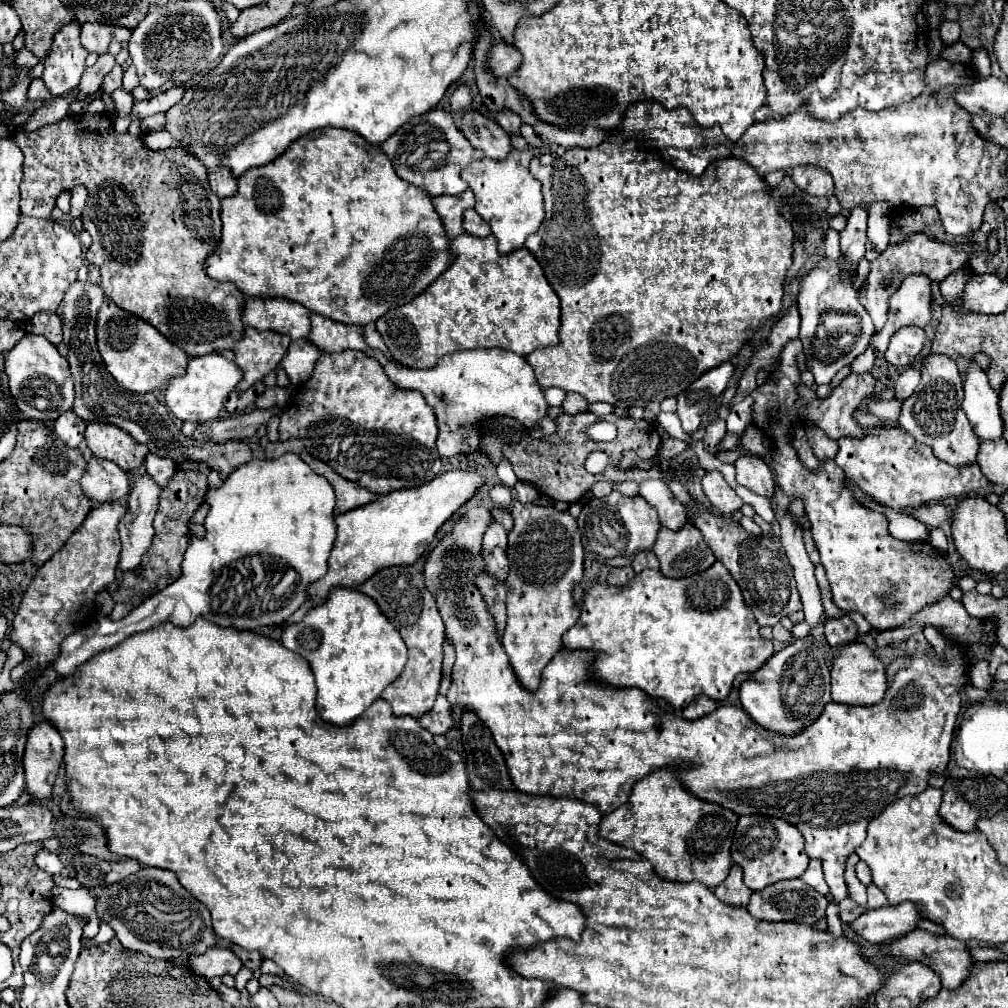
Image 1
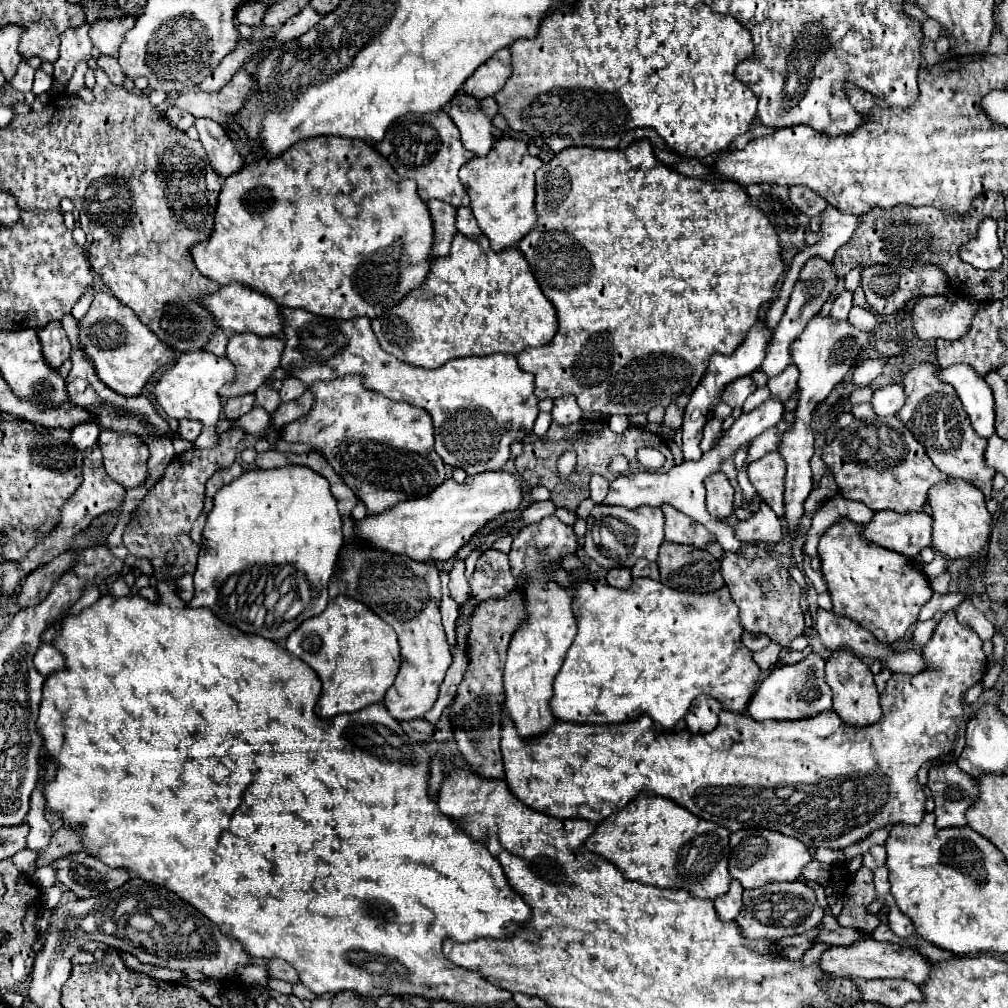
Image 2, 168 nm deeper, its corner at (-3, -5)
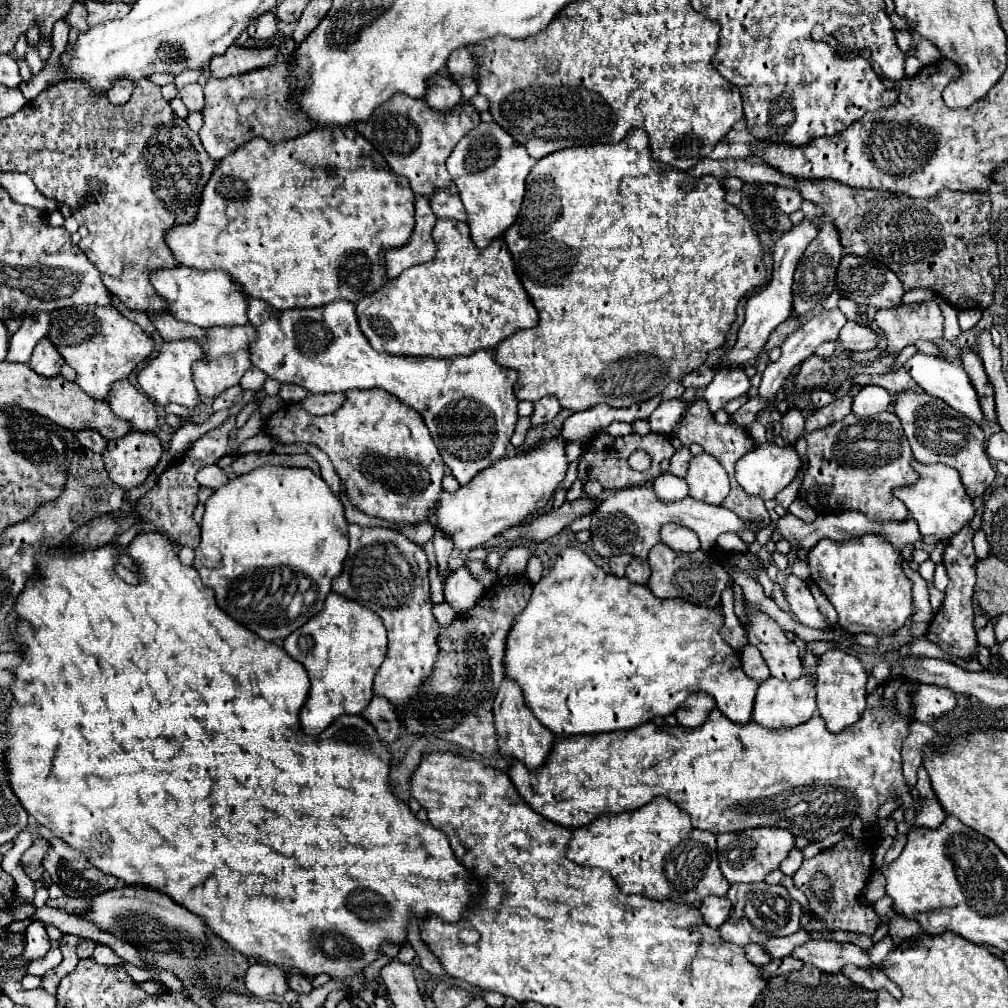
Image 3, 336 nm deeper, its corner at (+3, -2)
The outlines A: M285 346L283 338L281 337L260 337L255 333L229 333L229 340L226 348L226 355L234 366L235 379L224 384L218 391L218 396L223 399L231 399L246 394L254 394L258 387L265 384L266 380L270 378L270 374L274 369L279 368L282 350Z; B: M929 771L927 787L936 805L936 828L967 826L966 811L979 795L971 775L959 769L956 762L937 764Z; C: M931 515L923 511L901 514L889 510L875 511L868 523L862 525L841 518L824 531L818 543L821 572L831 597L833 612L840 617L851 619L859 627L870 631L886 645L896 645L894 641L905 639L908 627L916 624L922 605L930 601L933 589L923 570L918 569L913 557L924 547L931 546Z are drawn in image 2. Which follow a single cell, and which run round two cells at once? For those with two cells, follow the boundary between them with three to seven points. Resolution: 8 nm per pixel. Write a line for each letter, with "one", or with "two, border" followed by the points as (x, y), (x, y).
A: one
B: one
C: two, border (861, 525), (860, 535), (866, 541), (871, 541), (911, 559)

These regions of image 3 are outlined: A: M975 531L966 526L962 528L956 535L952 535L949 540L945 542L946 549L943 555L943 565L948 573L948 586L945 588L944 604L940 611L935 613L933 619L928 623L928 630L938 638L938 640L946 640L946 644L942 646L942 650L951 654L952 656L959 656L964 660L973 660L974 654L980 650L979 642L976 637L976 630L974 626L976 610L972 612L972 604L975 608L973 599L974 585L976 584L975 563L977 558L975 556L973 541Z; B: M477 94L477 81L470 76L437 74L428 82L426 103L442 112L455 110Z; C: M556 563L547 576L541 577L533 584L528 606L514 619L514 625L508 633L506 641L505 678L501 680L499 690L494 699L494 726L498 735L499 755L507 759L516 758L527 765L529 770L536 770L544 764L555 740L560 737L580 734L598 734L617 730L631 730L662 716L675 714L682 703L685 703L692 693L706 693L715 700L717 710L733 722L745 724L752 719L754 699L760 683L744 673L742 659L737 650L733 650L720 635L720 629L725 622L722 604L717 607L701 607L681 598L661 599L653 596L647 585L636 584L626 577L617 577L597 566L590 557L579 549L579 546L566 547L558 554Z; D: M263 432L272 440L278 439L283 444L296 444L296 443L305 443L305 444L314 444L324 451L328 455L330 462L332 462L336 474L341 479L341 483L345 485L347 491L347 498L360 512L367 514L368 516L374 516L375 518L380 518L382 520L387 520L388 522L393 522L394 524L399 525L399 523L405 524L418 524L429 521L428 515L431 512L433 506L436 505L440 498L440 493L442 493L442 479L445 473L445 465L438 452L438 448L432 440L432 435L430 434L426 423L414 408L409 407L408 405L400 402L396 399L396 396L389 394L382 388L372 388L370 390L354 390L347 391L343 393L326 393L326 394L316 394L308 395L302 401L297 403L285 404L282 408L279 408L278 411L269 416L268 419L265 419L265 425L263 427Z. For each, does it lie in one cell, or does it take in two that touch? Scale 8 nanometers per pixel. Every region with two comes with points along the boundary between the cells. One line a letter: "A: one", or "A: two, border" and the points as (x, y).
A: one
B: two, border (451, 76), (459, 87), (461, 98), (464, 101)
C: two, border (505, 675), (509, 675), (518, 684), (524, 701), (533, 715), (555, 734)
D: two, border (344, 394), (343, 401), (338, 407), (322, 415), (312, 415), (296, 404)

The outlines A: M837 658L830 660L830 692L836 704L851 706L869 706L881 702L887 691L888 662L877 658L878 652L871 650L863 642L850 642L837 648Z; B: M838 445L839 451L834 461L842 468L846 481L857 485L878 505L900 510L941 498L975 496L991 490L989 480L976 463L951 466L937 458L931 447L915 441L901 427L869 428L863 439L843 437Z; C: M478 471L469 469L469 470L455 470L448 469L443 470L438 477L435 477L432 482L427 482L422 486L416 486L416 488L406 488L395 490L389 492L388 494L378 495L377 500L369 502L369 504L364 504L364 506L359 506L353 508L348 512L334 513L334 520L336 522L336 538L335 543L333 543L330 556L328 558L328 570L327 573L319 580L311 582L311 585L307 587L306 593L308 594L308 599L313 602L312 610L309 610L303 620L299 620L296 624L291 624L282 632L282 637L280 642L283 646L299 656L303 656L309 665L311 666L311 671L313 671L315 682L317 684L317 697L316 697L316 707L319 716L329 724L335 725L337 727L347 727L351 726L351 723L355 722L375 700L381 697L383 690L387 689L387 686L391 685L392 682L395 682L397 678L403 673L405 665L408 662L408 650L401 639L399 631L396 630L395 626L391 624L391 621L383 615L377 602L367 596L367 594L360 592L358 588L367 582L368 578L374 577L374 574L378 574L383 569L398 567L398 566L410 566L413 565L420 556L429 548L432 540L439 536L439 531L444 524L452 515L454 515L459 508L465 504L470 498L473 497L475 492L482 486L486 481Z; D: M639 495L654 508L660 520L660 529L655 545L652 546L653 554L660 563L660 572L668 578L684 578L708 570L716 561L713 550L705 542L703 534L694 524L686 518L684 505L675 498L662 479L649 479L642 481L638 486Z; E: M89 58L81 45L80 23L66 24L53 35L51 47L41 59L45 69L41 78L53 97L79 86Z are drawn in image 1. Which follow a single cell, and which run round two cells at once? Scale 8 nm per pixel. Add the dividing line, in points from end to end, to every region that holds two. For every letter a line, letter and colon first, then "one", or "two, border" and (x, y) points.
A: one
B: one
C: two, border (357, 589), (343, 585), (334, 586), (325, 599), (314, 607)
D: two, border (688, 521), (677, 529), (660, 527)
E: one

